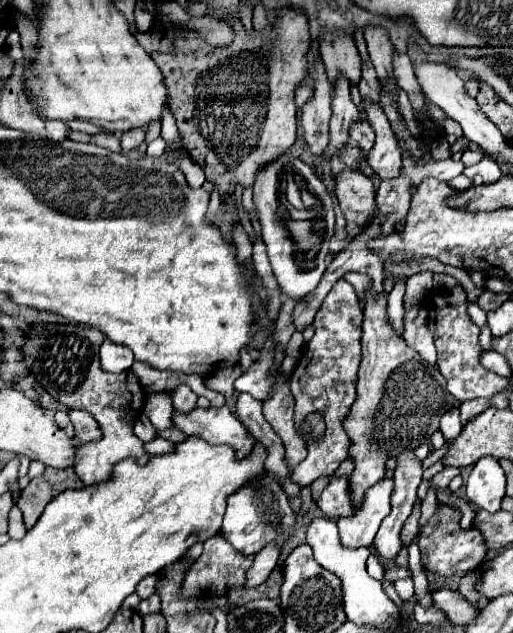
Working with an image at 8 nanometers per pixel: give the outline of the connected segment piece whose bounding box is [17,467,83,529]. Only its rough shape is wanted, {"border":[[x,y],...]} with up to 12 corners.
{"border":[[45,467],[17,501],[25,527],[37,523],[43,507],[65,489],[83,481],[71,467]]}

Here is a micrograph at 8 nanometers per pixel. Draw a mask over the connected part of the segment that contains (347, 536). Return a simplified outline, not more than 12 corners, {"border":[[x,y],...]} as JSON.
{"border":[[393,478],[373,485],[353,517],[339,517],[341,545],[371,545],[389,515]]}

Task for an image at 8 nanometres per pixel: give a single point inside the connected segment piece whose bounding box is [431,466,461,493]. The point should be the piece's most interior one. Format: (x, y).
(441, 480)

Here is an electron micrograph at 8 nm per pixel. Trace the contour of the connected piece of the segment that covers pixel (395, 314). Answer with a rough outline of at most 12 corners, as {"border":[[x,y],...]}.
{"border":[[397,281],[387,301],[391,325],[403,333],[405,281]]}

